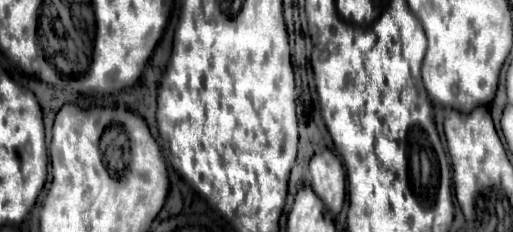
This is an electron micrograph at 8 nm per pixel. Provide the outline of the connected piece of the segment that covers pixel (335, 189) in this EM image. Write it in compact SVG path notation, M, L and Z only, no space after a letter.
M322 150L312 156L308 170L314 192L322 198L326 208L336 216L342 210L346 198L346 180L340 160L330 150Z

